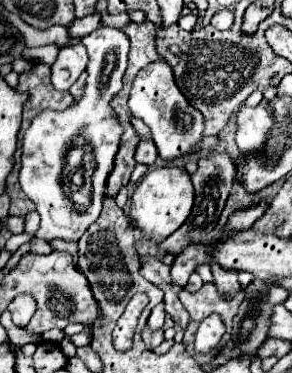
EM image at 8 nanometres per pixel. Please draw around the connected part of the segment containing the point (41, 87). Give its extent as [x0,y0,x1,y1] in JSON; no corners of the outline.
[16,63,74,133]

